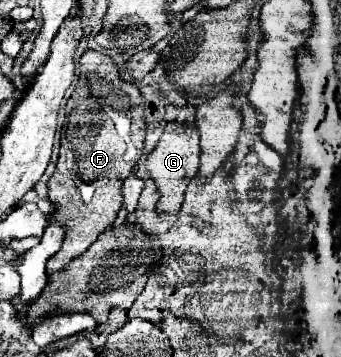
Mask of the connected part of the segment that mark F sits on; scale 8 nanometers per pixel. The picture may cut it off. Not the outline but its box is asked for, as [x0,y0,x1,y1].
[47,50,145,276]

